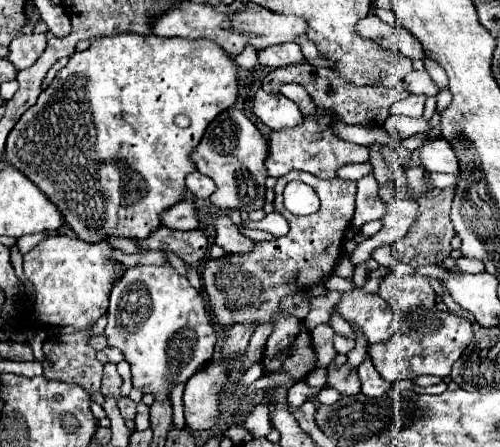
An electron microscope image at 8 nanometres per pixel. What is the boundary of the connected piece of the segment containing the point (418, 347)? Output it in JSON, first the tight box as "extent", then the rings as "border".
{"extent":[368,275,474,383],"border":[[[390,275],[382,279],[378,295],[388,301],[396,313],[402,315],[396,335],[384,343],[368,345],[368,355],[380,377],[396,383],[400,379],[416,379],[418,375],[450,375],[454,361],[462,355],[474,335],[472,323],[448,311],[438,311],[434,289],[426,277]]]}

